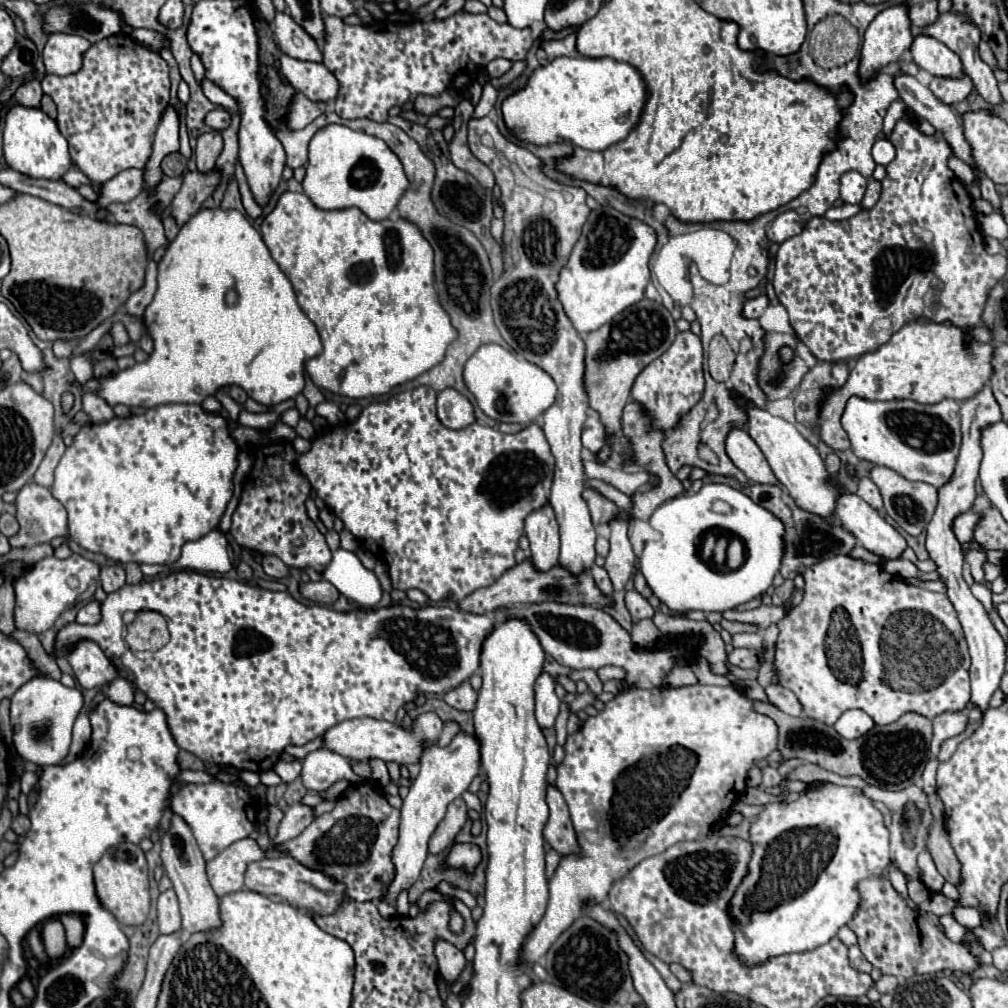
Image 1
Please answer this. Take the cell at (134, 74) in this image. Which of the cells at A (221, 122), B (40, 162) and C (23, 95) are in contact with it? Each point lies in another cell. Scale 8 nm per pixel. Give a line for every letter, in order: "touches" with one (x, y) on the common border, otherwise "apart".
A: apart
B: touches (66, 140)
C: touches (41, 87)

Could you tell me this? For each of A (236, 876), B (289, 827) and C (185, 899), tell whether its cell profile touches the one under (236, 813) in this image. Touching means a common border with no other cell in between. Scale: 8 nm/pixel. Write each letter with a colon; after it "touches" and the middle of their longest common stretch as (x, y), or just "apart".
A: touches (226, 847)
B: apart
C: touches (192, 835)

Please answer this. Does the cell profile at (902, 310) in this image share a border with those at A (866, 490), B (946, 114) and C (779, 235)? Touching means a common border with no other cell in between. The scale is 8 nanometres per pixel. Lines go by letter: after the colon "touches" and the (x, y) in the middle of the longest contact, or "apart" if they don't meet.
A: apart
B: touches (946, 141)
C: touches (792, 236)

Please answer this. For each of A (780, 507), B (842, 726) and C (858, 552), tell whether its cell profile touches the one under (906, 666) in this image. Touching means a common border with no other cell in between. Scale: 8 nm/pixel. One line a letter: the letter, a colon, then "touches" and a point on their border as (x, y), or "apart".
A: touches (824, 559)
B: touches (858, 709)
C: touches (864, 561)

